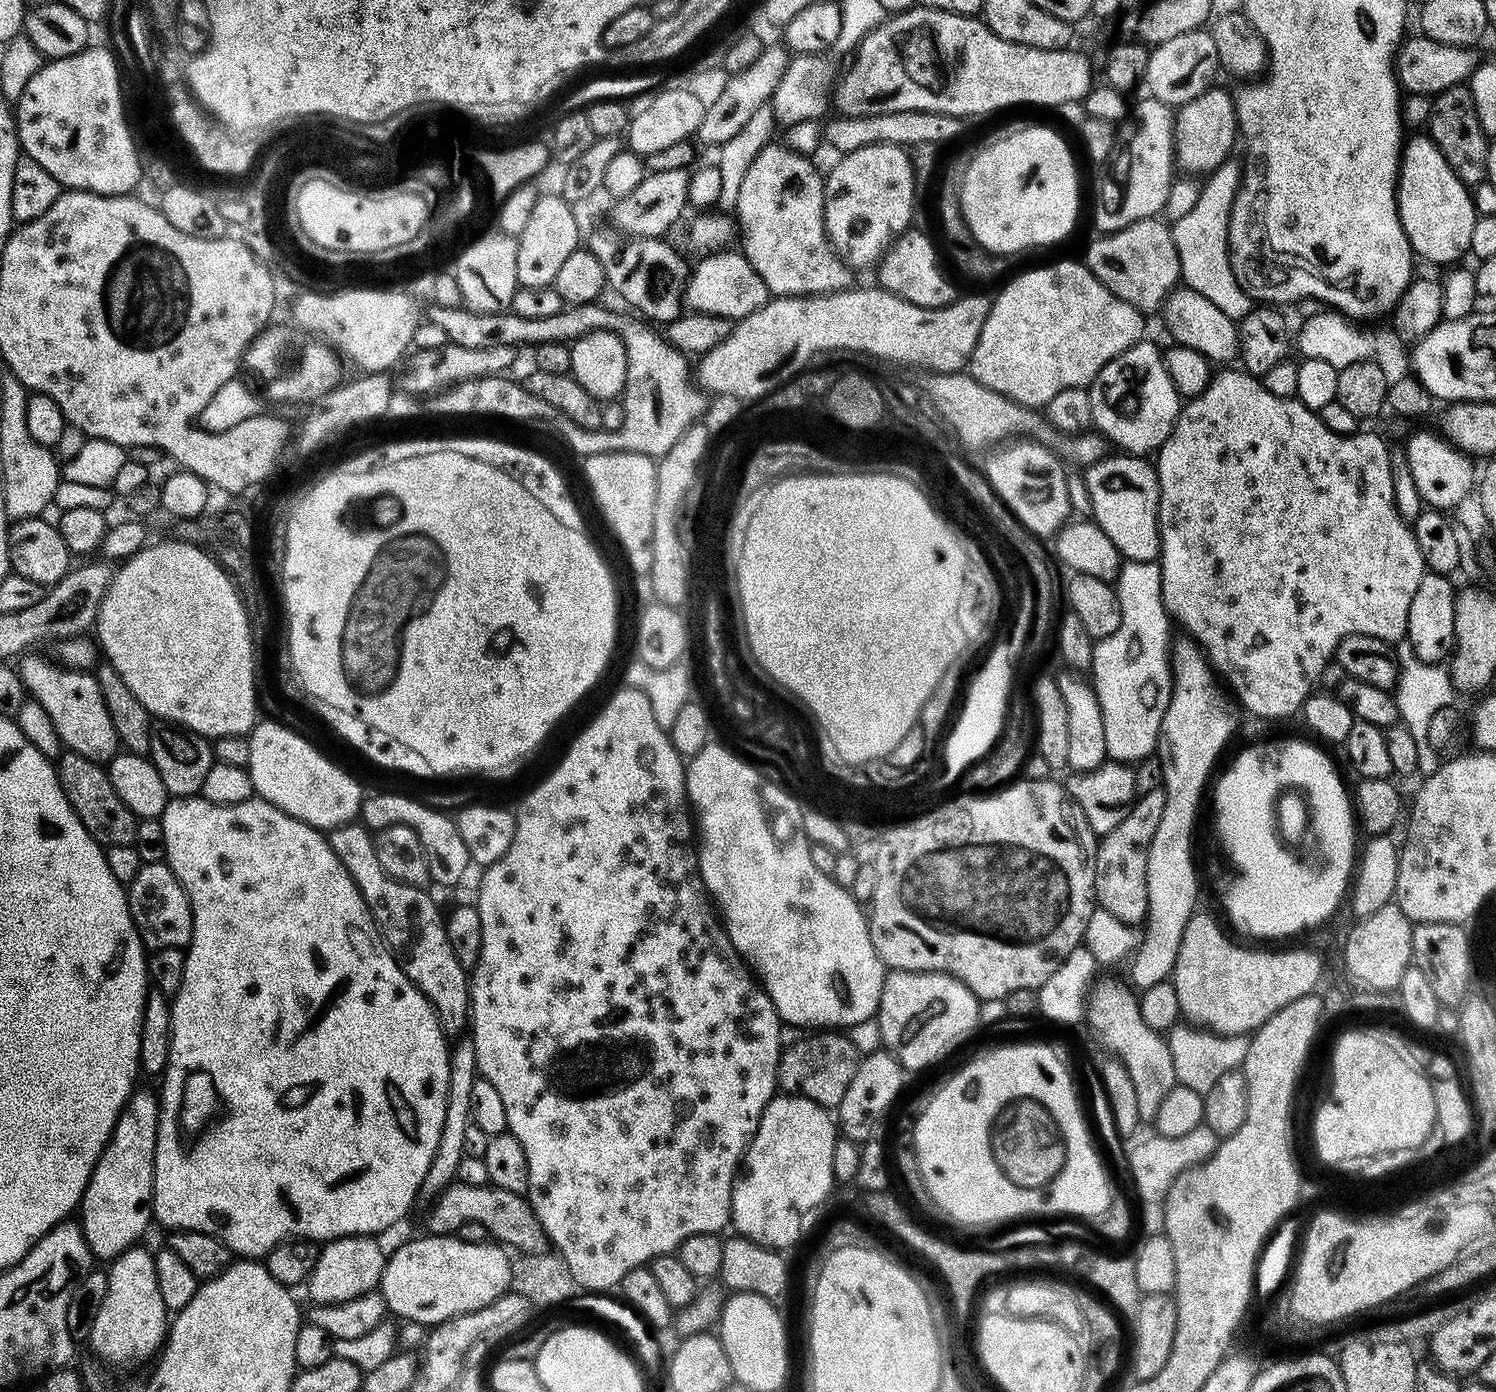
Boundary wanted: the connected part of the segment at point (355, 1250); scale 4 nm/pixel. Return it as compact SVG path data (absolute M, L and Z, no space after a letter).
M341 1236L338 1240L329 1240L314 1260L311 1276L306 1281L306 1289L312 1295L312 1304L345 1304L366 1295L379 1285L384 1275L386 1252L380 1249L376 1238L368 1236Z

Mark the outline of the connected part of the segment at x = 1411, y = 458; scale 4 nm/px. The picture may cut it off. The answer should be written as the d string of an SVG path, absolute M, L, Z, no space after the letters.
M1439 431L1414 433L1406 443L1406 455L1418 494L1427 507L1449 510L1458 507L1471 492L1473 495L1478 480L1478 468L1472 465L1475 464L1473 457L1445 440Z

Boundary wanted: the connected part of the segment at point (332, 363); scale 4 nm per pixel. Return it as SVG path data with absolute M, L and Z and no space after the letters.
M273 323L264 329L244 352L242 361L243 367L248 368L248 372L264 387L264 392L272 400L277 400L280 404L300 404L303 400L307 402L318 401L320 397L326 395L329 391L341 383L340 363L341 357L324 343L323 340L301 331L296 326L287 328L284 324Z

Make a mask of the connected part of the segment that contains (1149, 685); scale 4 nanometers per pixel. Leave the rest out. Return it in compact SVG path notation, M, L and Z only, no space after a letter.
M1151 560L1121 563L1114 587L1118 606L1122 606L1122 622L1110 638L1095 641L1090 683L1102 706L1109 757L1116 762L1140 762L1157 751L1162 718L1170 706L1174 683L1168 640L1170 617L1162 602L1159 563Z

